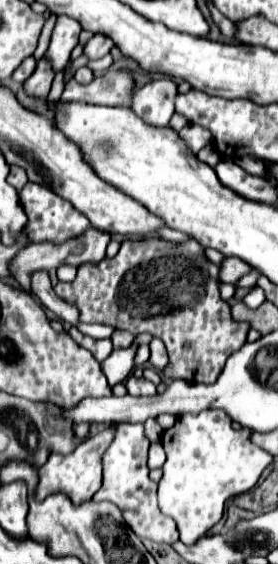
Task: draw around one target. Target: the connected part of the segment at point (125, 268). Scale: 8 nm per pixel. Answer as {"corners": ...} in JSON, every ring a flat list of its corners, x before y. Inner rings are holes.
{"corners":[[145,237,143,241,123,239,121,249,113,259,105,257,95,265,79,265,75,281,57,283,55,293,79,309,81,323,103,323,133,335,147,331,153,337,159,337,165,343,169,355,169,365,161,371,165,377,191,383,213,383,219,377,227,357,243,347,251,329,249,323,235,321,231,317,229,303,219,295,219,285,219,267,205,257,205,251,197,241,189,239,173,243,159,237]]}

